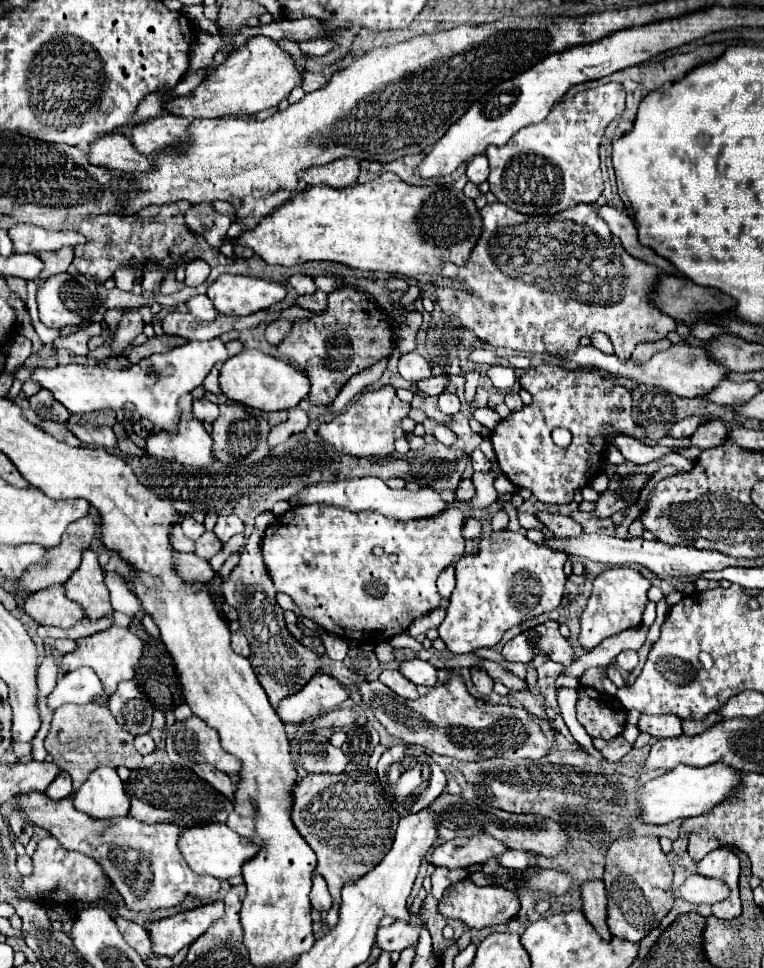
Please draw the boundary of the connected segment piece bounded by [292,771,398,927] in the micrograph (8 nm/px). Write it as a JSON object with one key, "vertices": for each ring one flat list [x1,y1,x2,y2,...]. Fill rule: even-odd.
{"vertices":[[350,771,338,775,312,773,306,779,298,781,294,789,292,821,318,857,316,873,328,881,334,905,326,915,326,923,332,927,334,923,338,923,342,887,356,877,366,875,366,871,378,865,384,859,386,851,390,851,398,825,398,813,384,797,382,785,374,771]]}

